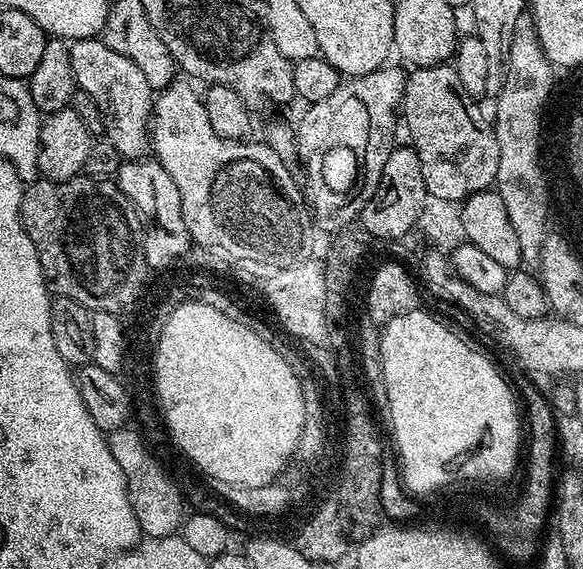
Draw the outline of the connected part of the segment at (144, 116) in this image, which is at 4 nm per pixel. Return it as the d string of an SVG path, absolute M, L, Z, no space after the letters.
M86 37L71 41L70 46L75 84L99 108L102 124L107 124L106 140L117 147L120 158L146 158L153 149L153 90L141 75L141 67L117 55L101 39Z

